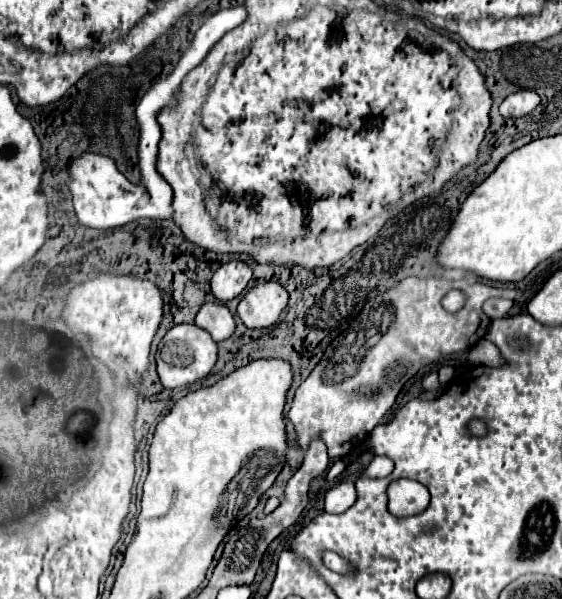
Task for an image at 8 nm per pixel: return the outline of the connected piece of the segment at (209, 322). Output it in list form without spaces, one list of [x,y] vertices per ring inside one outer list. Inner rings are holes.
[[[220,301],[204,303],[200,307],[194,323],[198,327],[202,327],[204,331],[208,331],[216,343],[228,339],[234,333],[234,315]]]

